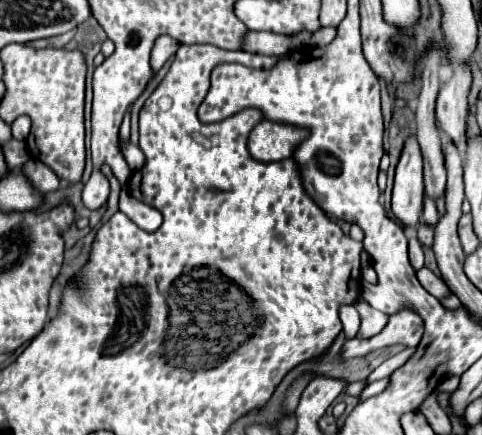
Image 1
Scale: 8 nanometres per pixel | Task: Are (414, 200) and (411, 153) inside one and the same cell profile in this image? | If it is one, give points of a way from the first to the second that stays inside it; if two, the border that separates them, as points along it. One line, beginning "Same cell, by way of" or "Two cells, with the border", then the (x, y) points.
Same cell, by way of (413, 160)

